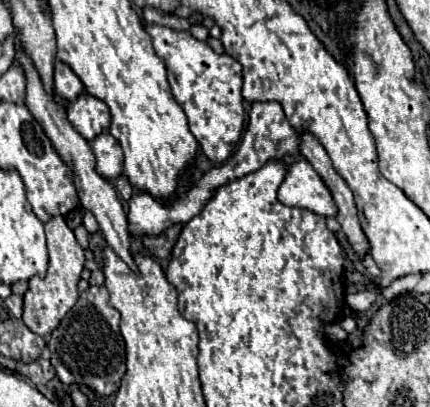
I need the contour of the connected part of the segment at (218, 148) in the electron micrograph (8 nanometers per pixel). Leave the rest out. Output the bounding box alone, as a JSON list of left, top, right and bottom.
[146,24,244,162]

